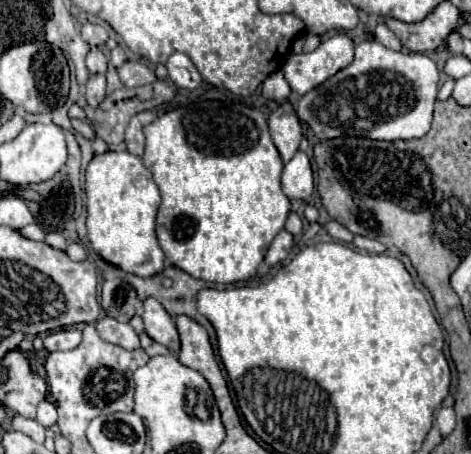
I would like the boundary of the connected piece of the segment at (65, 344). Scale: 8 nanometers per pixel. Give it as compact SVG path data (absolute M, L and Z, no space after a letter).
M62 328L58 332L52 332L44 338L44 346L48 352L54 350L72 350L80 344L82 332L78 328Z

